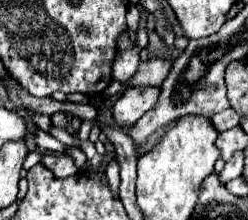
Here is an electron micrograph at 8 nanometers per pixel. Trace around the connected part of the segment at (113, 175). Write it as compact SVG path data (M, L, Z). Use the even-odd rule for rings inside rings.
M113 160L113 162L105 168L105 174L107 174L109 188L111 188L113 196L117 198L117 196L119 196L119 166L117 166L117 160Z

